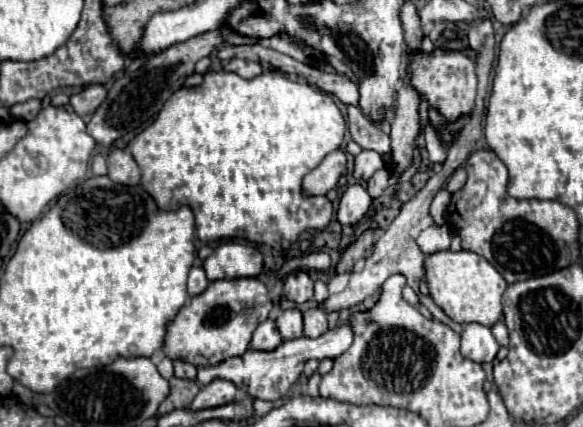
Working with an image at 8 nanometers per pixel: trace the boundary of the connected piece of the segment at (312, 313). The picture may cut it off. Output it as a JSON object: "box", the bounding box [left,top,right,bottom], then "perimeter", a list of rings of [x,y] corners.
{"box":[304,308,328,338],"perimeter":[[[310,308],[304,312],[304,336],[316,338],[328,330],[328,318],[322,308]]]}

